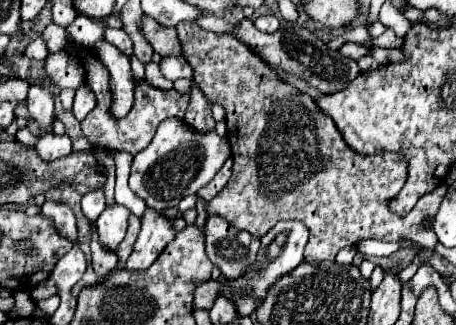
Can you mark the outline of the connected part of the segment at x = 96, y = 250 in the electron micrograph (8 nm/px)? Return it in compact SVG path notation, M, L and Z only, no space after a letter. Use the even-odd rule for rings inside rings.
M91 224L91 256L99 280L103 280L117 266L117 256L111 254L111 250L103 250L103 244L95 238L95 224Z

